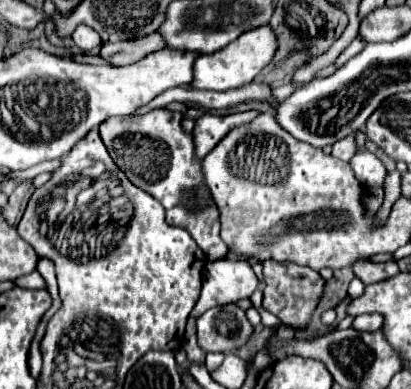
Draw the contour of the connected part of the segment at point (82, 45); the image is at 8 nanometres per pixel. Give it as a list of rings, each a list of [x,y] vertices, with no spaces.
[[[80,25],[80,27],[72,33],[72,39],[74,39],[74,43],[78,45],[78,49],[84,51],[84,53],[90,53],[90,51],[94,51],[96,47],[102,47],[102,41],[100,41],[98,33],[94,33],[94,29],[90,29],[90,27],[86,27],[86,25]]]

